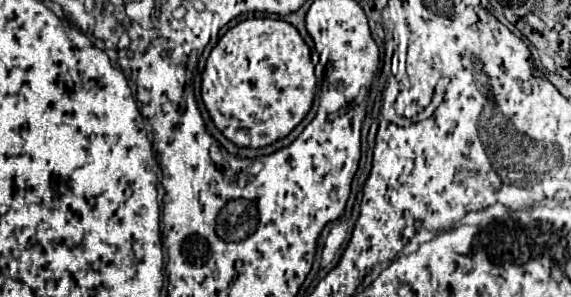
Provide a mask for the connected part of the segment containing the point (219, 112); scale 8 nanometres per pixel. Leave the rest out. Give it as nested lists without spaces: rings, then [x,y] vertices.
[[[254,17],[240,21],[216,43],[202,72],[202,99],[214,125],[238,147],[264,147],[286,137],[310,111],[316,93],[310,49],[294,25],[282,19]]]

